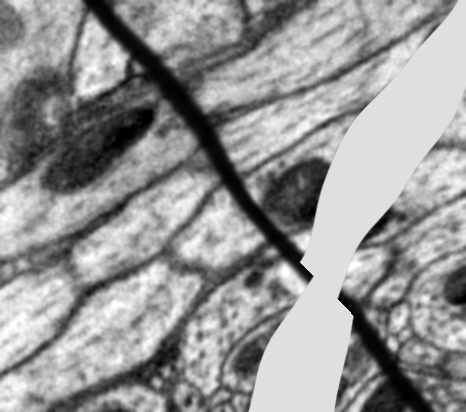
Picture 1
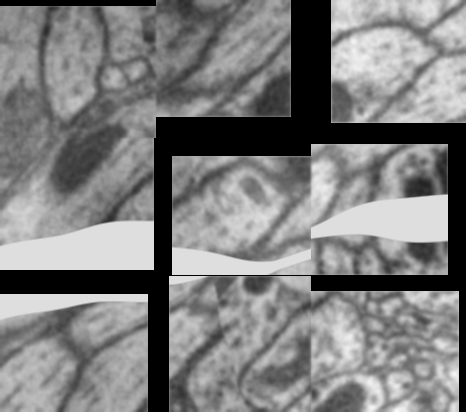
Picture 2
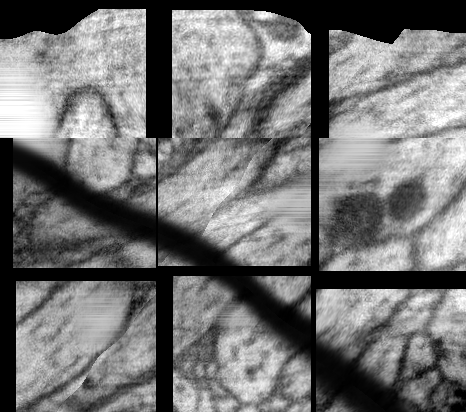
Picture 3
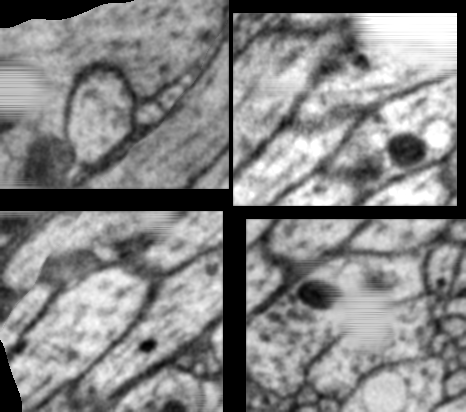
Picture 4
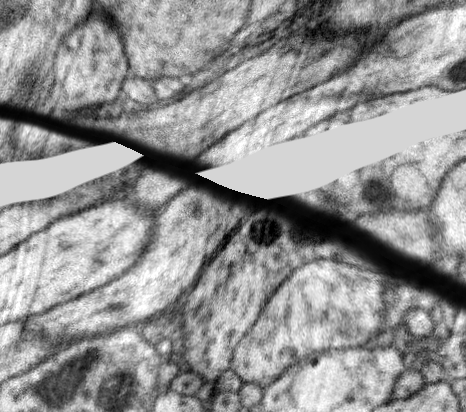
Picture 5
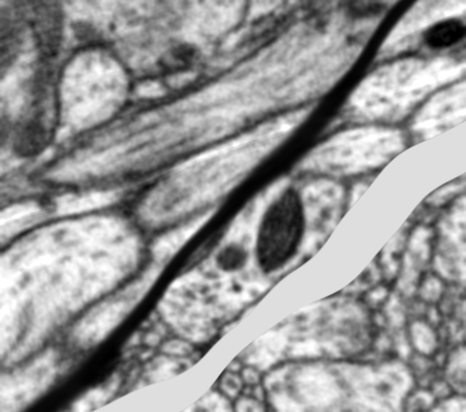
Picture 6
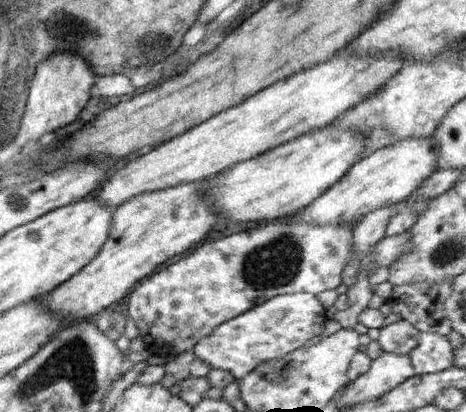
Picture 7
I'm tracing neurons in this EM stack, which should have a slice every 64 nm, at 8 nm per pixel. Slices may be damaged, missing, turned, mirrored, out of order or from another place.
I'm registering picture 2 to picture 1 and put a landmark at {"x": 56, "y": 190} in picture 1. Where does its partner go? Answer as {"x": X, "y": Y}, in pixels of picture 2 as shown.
{"x": 48, "y": 205}

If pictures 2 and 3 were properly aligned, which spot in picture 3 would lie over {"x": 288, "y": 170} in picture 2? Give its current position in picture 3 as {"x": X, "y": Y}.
{"x": 327, "y": 228}

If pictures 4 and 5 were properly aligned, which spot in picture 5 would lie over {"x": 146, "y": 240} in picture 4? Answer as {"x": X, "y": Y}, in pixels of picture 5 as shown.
{"x": 124, "y": 184}

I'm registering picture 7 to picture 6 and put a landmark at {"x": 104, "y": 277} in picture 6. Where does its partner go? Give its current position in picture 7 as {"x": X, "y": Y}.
{"x": 70, "y": 265}

